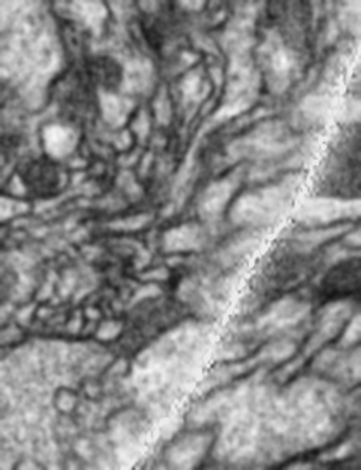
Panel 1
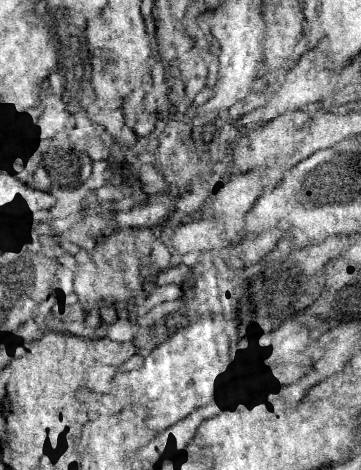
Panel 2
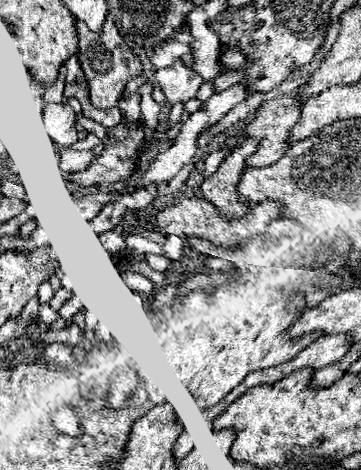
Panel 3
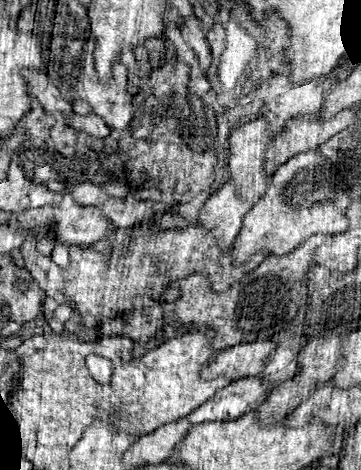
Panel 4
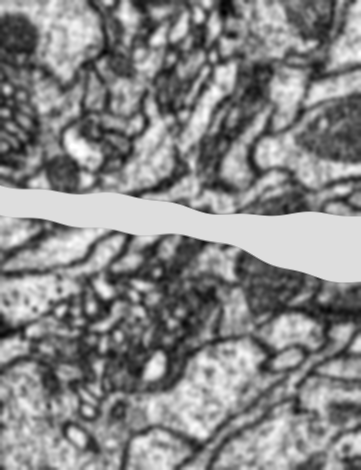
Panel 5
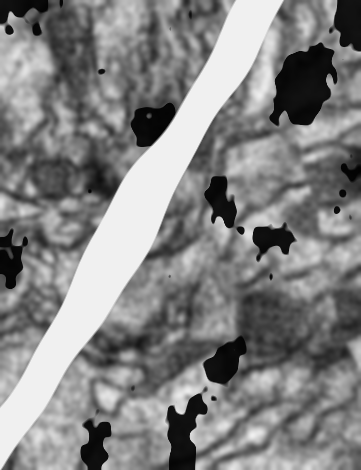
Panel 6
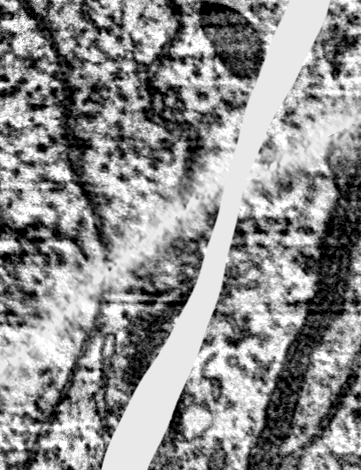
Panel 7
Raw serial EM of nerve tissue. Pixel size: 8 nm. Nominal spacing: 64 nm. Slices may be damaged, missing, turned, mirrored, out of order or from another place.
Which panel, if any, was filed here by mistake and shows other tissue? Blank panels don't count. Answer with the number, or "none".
7

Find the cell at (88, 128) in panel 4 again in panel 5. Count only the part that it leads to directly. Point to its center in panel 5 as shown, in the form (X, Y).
(123, 145)

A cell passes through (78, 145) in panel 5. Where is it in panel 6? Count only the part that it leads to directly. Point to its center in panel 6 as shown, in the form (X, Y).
(66, 124)

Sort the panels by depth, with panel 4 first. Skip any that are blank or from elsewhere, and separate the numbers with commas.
4, 6, 2, 1, 3, 5

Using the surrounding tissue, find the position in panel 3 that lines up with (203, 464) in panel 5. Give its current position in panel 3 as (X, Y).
(221, 414)

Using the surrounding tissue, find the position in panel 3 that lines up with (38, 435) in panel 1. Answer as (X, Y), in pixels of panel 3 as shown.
(33, 457)

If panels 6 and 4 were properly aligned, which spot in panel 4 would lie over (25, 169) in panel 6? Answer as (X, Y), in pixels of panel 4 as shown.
(10, 154)

